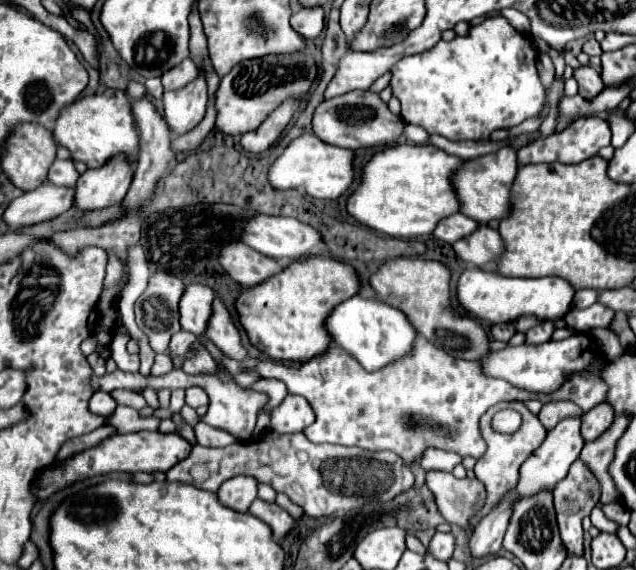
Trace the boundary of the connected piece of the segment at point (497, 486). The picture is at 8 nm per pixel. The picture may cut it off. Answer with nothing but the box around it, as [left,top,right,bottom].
[472,400,546,526]

